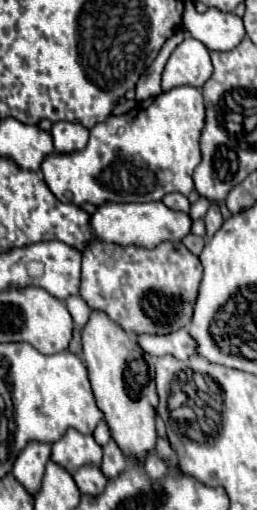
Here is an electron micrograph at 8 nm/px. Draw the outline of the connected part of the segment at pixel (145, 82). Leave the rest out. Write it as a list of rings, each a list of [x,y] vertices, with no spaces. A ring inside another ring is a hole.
[[[177,30],[177,32],[165,42],[165,46],[159,50],[159,54],[157,54],[157,58],[153,60],[153,64],[149,66],[149,70],[145,70],[145,74],[141,74],[141,78],[139,78],[139,82],[137,82],[137,96],[135,96],[135,100],[147,100],[147,98],[157,96],[157,94],[163,92],[163,90],[161,90],[161,74],[163,74],[163,68],[165,68],[169,56],[171,56],[171,52],[175,50],[177,44],[183,42],[183,38],[185,38],[183,32]]]

